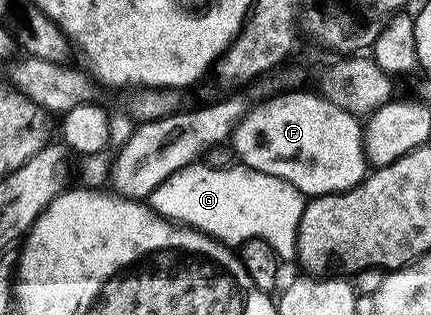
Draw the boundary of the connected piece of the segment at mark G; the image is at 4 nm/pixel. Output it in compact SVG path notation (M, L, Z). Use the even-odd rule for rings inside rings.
M245 165L225 169L198 166L180 168L150 194L148 203L154 215L200 231L222 245L241 245L248 239L262 239L279 260L295 258L304 206L301 191L286 179L254 171Z

